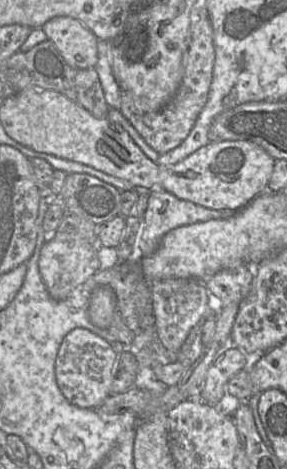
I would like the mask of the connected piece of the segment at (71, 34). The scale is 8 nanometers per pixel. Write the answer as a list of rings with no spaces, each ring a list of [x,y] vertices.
[[[56,16],[45,22],[42,29],[72,68],[95,67],[98,38],[81,21],[69,16]]]

